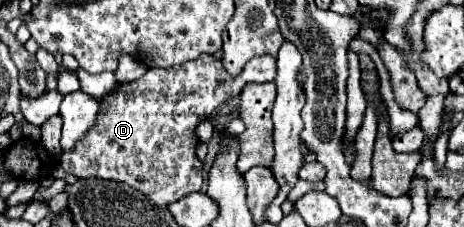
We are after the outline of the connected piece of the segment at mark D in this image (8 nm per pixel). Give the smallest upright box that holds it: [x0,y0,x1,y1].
[60,55,276,207]

